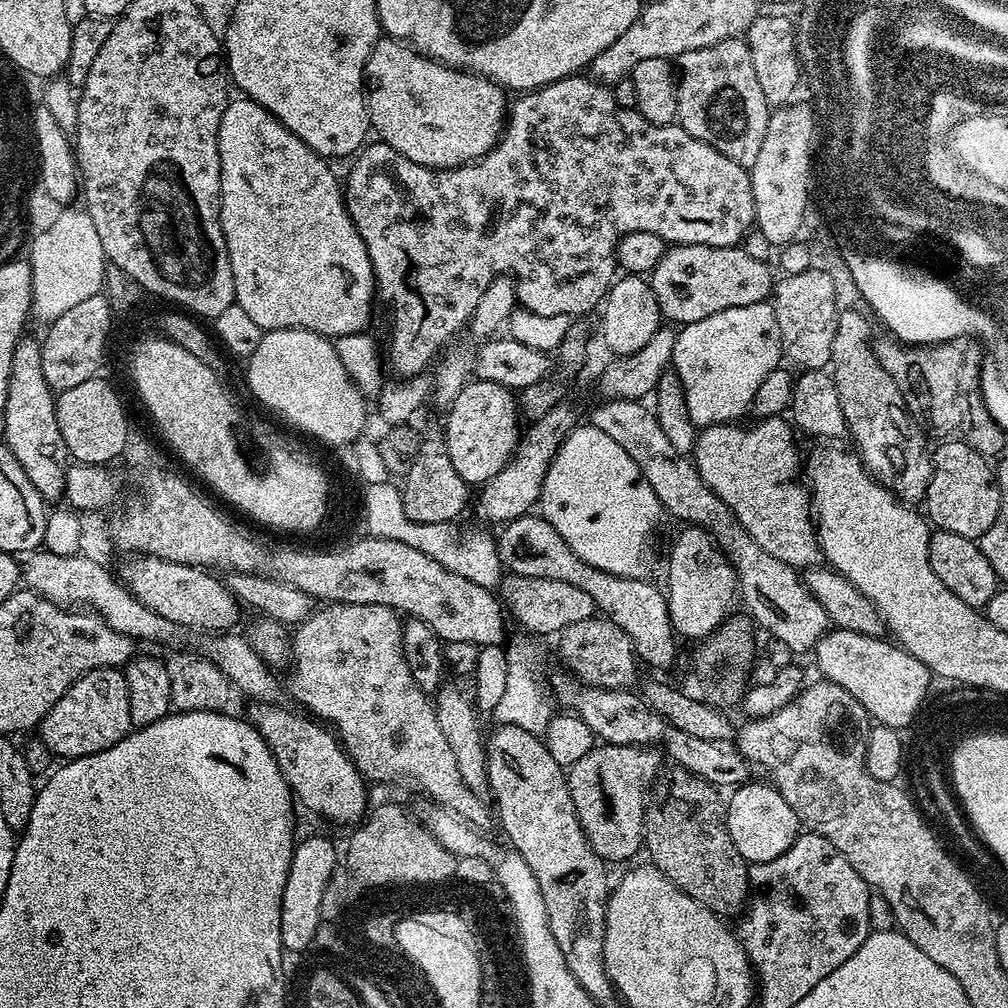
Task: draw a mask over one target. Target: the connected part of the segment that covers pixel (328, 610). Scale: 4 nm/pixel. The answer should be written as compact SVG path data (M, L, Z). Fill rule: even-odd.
M333 602L325 603L323 606L317 607L312 615L295 625L294 635L292 636L292 658L290 661L290 669L288 680L286 676L286 692L289 697L293 696L297 700L301 709L307 710L315 719L330 726L331 731L338 737L343 749L354 762L354 766L359 770L360 775L365 781L372 780L396 780L398 778L404 780L413 780L422 791L428 796L433 796L437 805L449 808L451 812L457 812L464 820L474 828L481 830L487 829L487 824L493 823L494 816L484 805L485 801L481 797L476 796L470 786L466 786L466 782L462 782L462 773L458 771L458 762L454 759L454 750L450 750L450 742L446 742L445 735L438 726L438 714L436 713L435 703L430 699L429 693L423 692L418 686L418 682L414 682L414 674L410 674L410 666L406 666L406 658L404 657L404 626L401 617L396 609L387 608L386 606L378 606L377 604L335 604Z

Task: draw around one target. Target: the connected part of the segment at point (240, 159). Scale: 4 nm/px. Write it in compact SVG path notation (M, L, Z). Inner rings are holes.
M247 98L229 99L226 110L222 114L222 122L218 126L218 154L220 155L220 225L228 251L229 266L234 276L236 303L246 310L258 327L262 330L276 328L305 328L320 336L329 338L346 338L355 332L367 329L368 319L372 316L372 300L377 299L376 279L370 266L370 258L352 219L348 216L348 207L344 205L344 194L341 181L336 180L332 168L325 157L320 156L302 138L298 138L278 118L274 118L258 102Z

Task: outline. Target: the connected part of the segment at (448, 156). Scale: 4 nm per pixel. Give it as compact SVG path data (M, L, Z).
M381 38L377 40L376 45L372 47L372 53L368 59L366 69L366 103L368 106L368 123L371 131L375 133L375 135L377 132L377 134L380 135L377 137L394 150L398 150L398 154L410 158L410 162L421 164L427 168L456 168L460 164L470 164L472 161L479 160L481 156L486 155L492 147L495 146L504 130L506 113L510 108L509 97L506 98L504 95L506 95L505 89L497 84L496 81L490 80L485 76L476 75L475 72L461 71L458 68L442 64L439 60L425 56L423 53L399 39Z

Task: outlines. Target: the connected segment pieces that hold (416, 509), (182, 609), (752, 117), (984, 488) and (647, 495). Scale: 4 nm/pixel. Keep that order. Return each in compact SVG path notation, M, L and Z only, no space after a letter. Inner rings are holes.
M439 435L432 436L429 440L421 439L419 447L414 454L413 462L409 467L408 472L402 476L402 491L401 500L404 507L404 516L412 522L428 523L428 522L448 522L455 521L456 515L463 510L464 507L469 507L470 496L468 500L468 492L470 486L462 478L462 474L458 474L458 470L454 470L454 462L450 462L450 454L446 450L443 439Z
M136 554L121 562L118 579L131 590L134 598L138 598L138 602L142 602L142 606L154 610L154 614L162 614L162 618L185 629L204 628L200 630L215 634L235 629L235 624L240 620L242 605L224 585L223 579L192 564L179 564L157 556Z
M743 39L723 40L707 48L686 50L686 54L679 56L676 120L681 128L694 134L694 138L714 146L714 150L726 154L726 158L751 170L754 166L754 158L758 158L758 149L762 147L762 137L766 134L769 115L770 105L766 102L766 94L762 94L762 86L758 83L758 74L754 74L748 46ZM719 56L740 57L737 58L736 64L720 64Z
M962 438L948 440L945 444L935 445L932 452L932 477L928 483L928 494L926 505L928 504L927 519L933 529L950 534L962 534L962 538L970 538L979 541L981 536L994 526L994 518L998 518L1000 509L1000 483L996 481L996 474L989 457L978 454Z
M577 426L572 429L572 433L564 439L562 446L558 450L558 454L550 462L550 466L546 470L546 478L544 485L540 491L540 499L538 501L539 515L550 522L550 526L554 526L554 530L558 530L558 534L562 534L562 538L566 538L566 542L570 546L570 550L574 550L574 554L578 554L578 558L582 558L582 562L590 562L590 566L594 566L598 570L606 570L615 576L625 576L626 578L634 578L635 580L643 580L649 575L648 563L652 560L652 535L656 532L656 527L660 524L660 516L662 517L662 509L658 498L654 494L654 490L650 490L650 486L643 482L640 472L636 469L634 458L630 458L626 454L626 450L622 450L622 446L618 446L618 442L614 442L614 438L610 438L610 434L602 434L602 430L591 426Z

